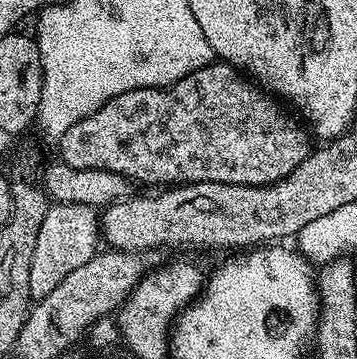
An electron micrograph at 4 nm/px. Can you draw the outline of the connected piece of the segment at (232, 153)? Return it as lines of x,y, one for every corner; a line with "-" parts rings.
214,60
208,66
199,68
196,72
189,74
183,80
179,80
173,86
155,90
143,88
142,90
132,90
131,92
123,92
119,96
115,96
107,104
103,104
103,108
99,108
94,114
87,116
83,120
79,120
79,124
67,128
67,132
61,135
59,139
59,145
61,145
59,158
60,161
65,162
71,168
79,168
80,170
95,168
96,170
106,170
107,172
119,172
134,183
165,182
161,184
188,184
190,182
226,182
227,184
243,184
244,186
269,186
272,182
283,180
311,153
311,145
309,146
310,135
307,133
306,127
296,117
293,117
294,119
288,118
276,104
278,105
260,85
250,81
236,66
230,66
220,60

